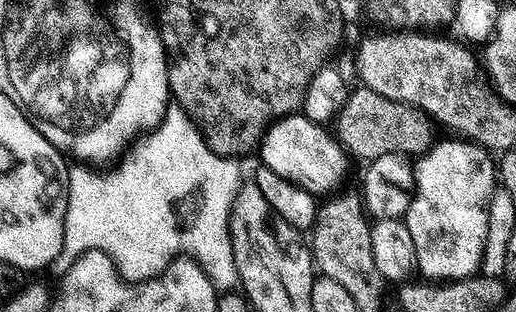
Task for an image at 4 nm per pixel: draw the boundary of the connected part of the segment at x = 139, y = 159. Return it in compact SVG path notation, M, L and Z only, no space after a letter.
M170 105L158 127L140 136L120 156L118 167L98 169L93 165L69 167L69 196L67 217L63 225L63 249L52 263L51 271L64 276L69 266L84 251L107 253L111 261L129 283L143 283L163 274L175 259L188 257L200 263L213 286L233 289L239 280L235 269L235 253L229 236L229 214L237 191L242 185L241 167L236 158L216 155L197 124L182 107Z

